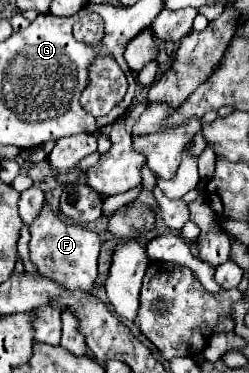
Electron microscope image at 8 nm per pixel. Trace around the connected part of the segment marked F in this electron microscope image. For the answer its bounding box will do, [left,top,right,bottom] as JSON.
[29,201,101,291]

